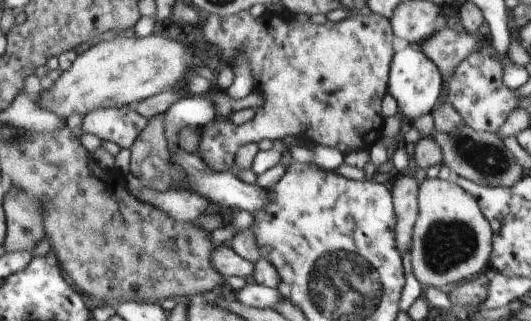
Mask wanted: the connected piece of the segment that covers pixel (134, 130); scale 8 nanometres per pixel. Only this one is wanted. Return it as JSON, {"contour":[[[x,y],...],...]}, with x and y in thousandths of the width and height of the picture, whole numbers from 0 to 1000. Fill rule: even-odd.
{"contour":[[[247,330],[185,336],[156,358],[153,411],[192,439],[207,439],[224,461],[243,464],[273,396],[277,371]]]}

